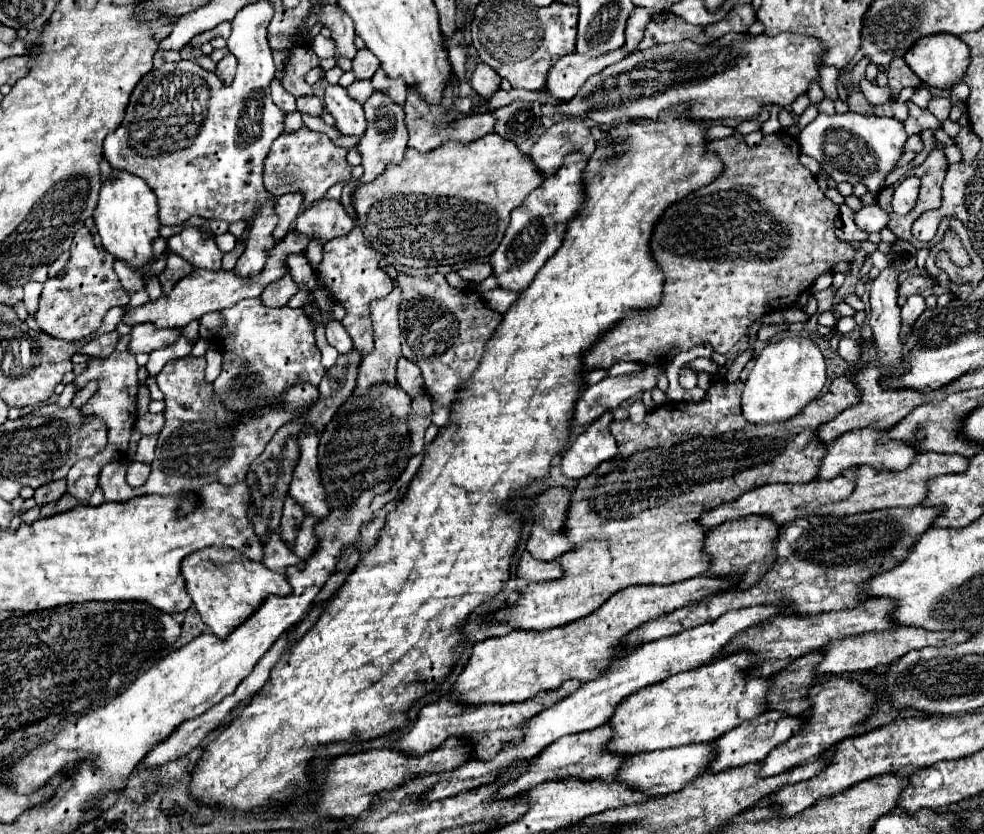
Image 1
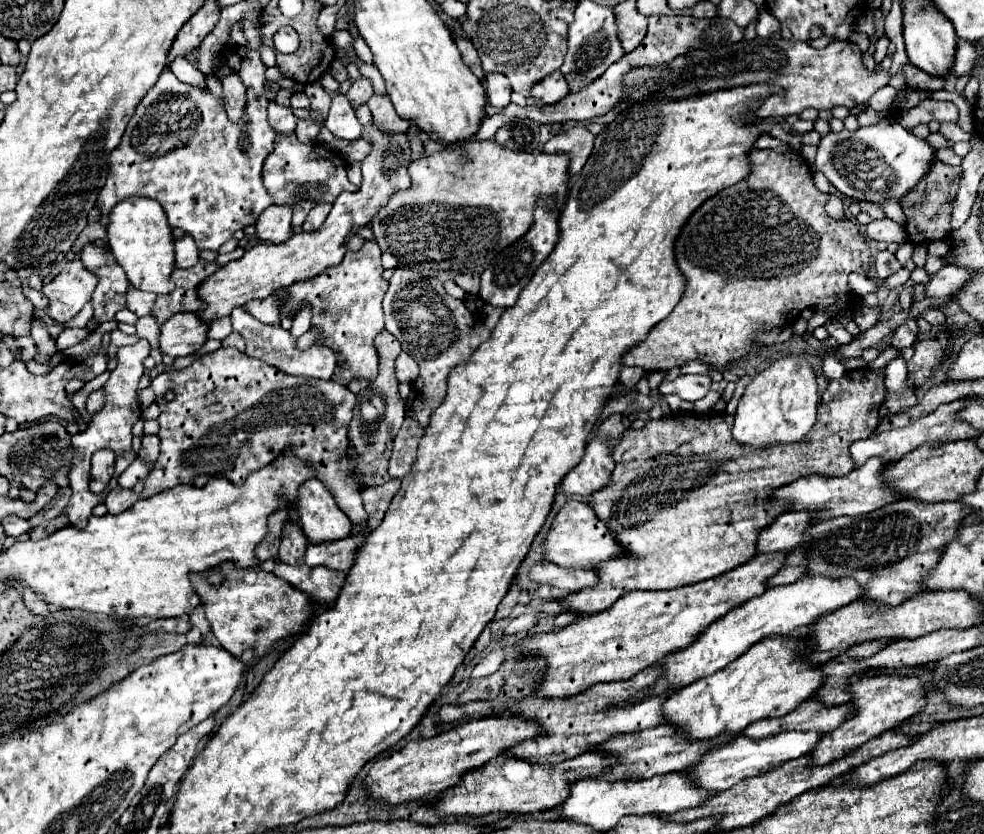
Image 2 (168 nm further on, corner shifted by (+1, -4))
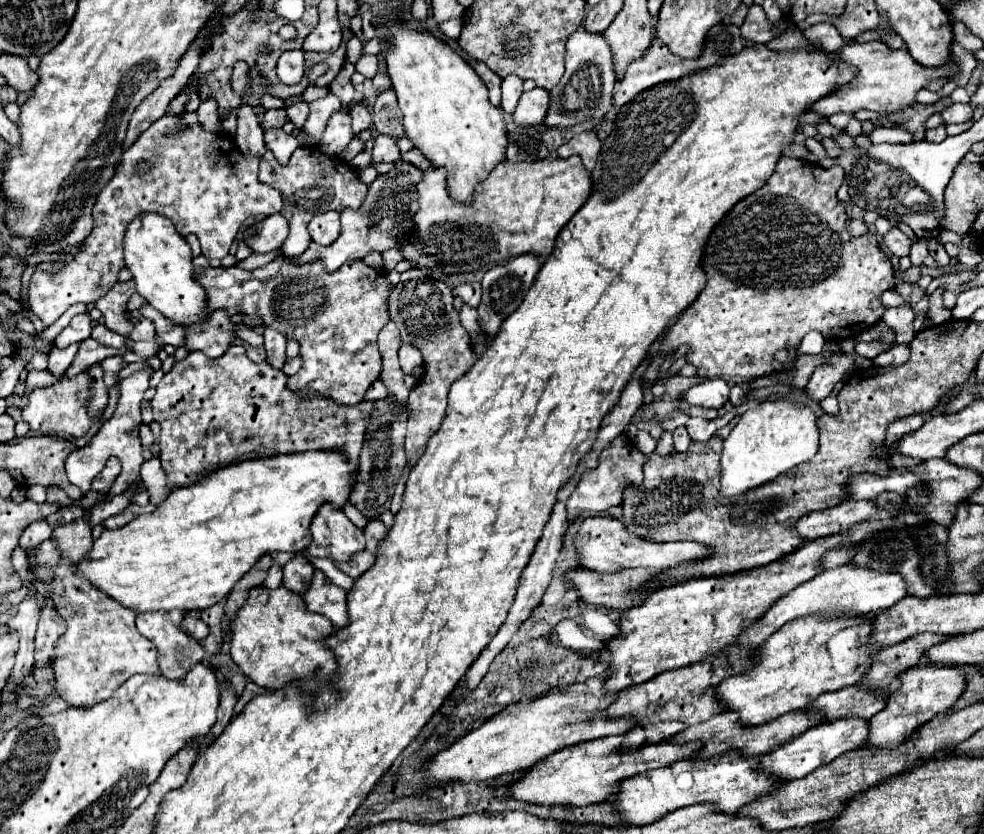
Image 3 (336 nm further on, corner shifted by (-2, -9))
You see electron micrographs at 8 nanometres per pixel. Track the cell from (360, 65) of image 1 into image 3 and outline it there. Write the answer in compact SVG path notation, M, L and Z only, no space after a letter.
M356 102L350 106L350 116L352 116L352 132L358 134L360 130L366 130L372 126L372 116L370 110L364 102Z

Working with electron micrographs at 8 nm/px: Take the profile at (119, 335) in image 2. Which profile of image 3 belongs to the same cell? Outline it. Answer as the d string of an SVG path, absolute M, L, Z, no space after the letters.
M140 318L128 338L130 338L132 342L146 342L146 340L152 340L152 338L154 338L154 324L152 324L150 320L146 320L146 318Z

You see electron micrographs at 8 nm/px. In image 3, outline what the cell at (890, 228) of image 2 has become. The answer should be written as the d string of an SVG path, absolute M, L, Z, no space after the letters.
M896 226L890 228L890 230L882 236L882 242L884 242L886 248L888 248L892 254L896 254L896 256L908 256L910 246L912 246L912 240L910 240L904 232L900 232Z

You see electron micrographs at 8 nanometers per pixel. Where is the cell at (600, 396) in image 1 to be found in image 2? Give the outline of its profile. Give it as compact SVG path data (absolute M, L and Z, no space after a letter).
M683 375L683 377L677 377L675 381L663 381L657 389L663 395L675 394L685 401L697 401L709 393L711 377L709 375Z

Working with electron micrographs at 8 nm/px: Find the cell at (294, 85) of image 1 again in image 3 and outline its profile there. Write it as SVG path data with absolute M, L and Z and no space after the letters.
M296 102L296 104L288 106L286 110L288 110L288 118L294 122L294 126L302 128L306 118L308 118L308 104L306 102Z

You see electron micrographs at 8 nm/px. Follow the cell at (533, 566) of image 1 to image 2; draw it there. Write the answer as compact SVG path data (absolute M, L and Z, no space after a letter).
M549 561L535 565L529 577L537 583L547 583L553 589L559 589L563 595L583 591L587 587L595 587L599 581L595 567L591 567L591 569L565 569L565 567L559 567L555 563L549 563Z

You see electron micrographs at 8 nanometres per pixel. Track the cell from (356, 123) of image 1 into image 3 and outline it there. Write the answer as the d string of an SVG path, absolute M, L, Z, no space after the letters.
M334 112L330 116L326 132L320 140L320 150L330 156L340 154L350 144L352 138L354 138L354 132L352 132L350 114L348 112Z

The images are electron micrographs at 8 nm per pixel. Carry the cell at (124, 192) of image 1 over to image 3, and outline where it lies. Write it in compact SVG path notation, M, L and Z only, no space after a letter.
M142 212L142 216L136 216L128 224L124 236L124 262L132 272L136 292L166 318L184 326L192 326L208 318L204 288L194 280L190 246L166 216L156 212Z

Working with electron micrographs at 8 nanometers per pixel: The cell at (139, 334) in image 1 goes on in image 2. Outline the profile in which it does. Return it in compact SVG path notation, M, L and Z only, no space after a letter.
M197 313L173 315L165 325L161 325L161 353L179 357L193 355L207 341L209 325L199 319Z

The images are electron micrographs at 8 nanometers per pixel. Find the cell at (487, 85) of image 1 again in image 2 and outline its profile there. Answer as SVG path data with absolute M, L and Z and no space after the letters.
M489 73L485 79L485 91L493 107L507 107L511 103L511 83L501 73Z

